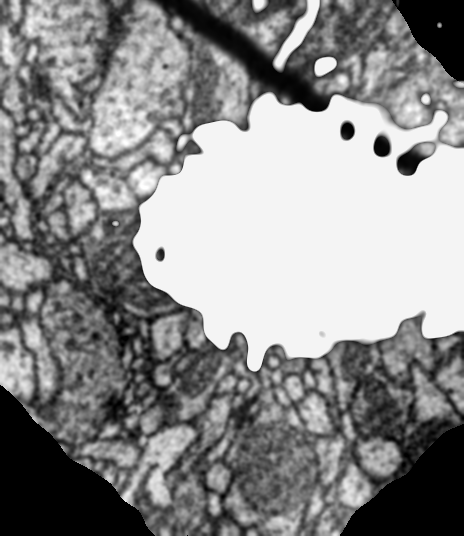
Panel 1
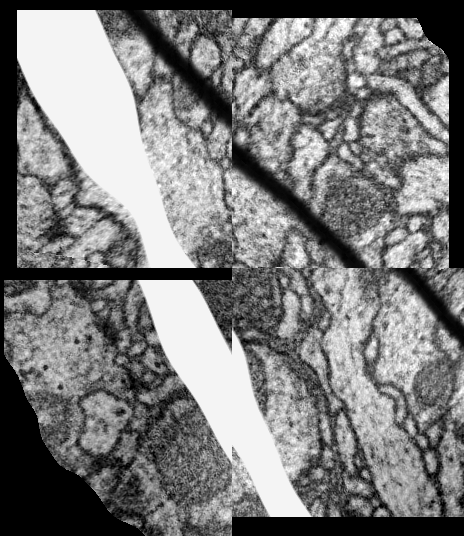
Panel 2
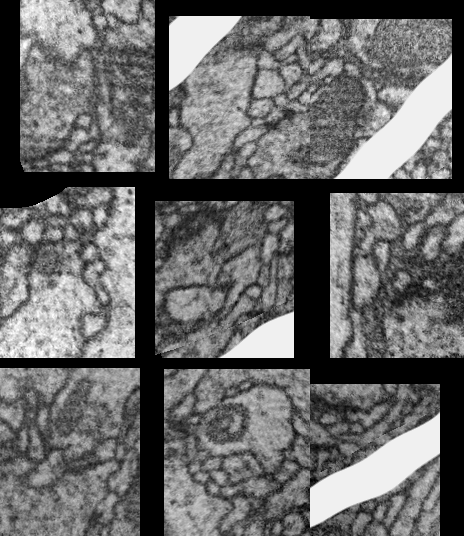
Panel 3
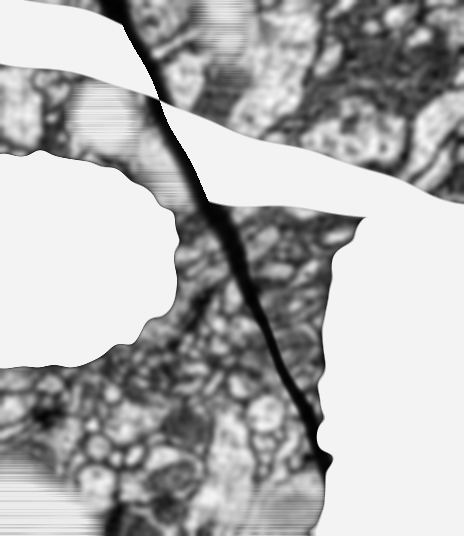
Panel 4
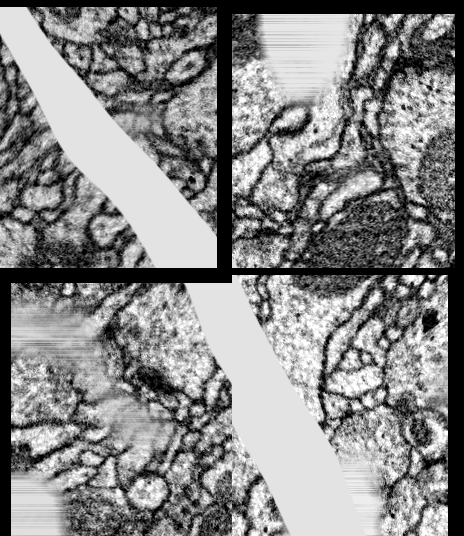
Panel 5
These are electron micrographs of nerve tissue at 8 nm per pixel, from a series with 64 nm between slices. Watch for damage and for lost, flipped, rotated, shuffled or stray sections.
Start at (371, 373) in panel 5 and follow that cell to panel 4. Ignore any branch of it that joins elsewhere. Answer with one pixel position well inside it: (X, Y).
(266, 414)

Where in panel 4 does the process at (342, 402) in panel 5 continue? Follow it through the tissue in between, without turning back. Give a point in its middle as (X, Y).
(259, 443)

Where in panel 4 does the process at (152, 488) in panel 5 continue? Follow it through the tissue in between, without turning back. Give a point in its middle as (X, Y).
(97, 483)

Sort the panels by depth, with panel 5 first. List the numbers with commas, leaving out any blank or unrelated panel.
5, 2, 3, 1, 4

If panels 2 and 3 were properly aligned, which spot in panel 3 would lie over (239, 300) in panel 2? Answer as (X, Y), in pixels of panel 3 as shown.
(348, 100)

